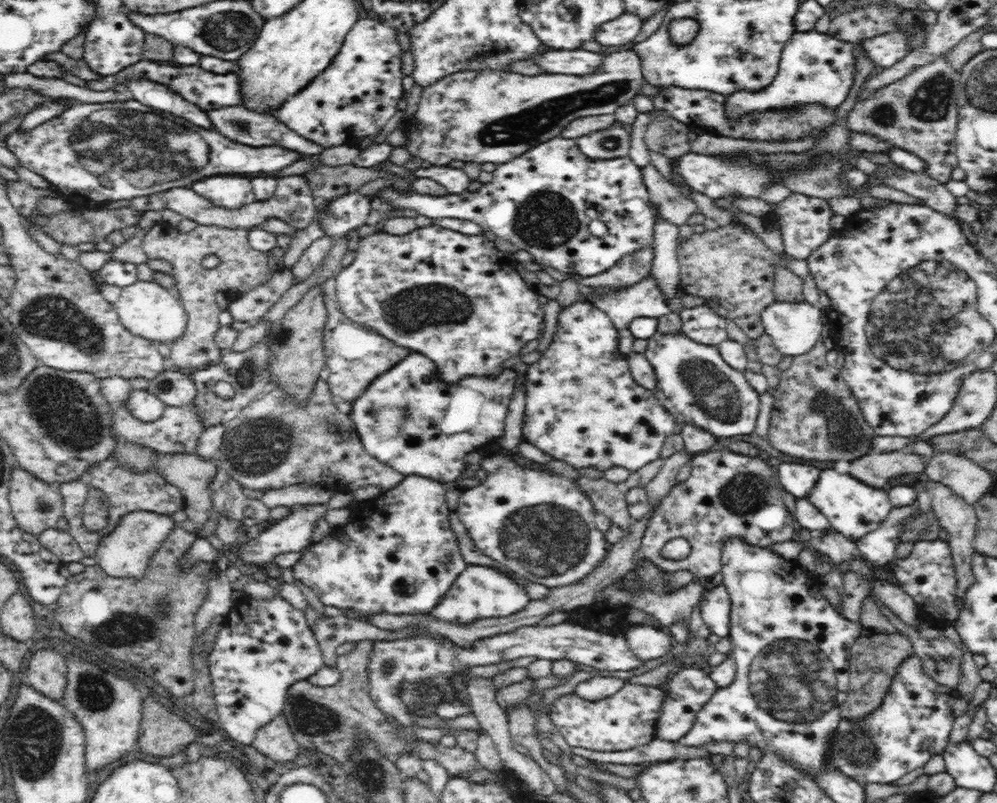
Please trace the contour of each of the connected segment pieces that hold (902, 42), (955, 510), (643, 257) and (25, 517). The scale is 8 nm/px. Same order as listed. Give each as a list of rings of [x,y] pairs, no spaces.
[[[890,32],[890,34],[880,34],[871,39],[861,41],[866,56],[870,62],[880,68],[890,68],[896,62],[902,60],[909,52],[905,32]]]
[[[928,481],[923,487],[929,492],[931,497],[931,509],[934,511],[937,521],[943,529],[949,534],[947,543],[949,544],[951,555],[953,556],[955,571],[957,572],[958,592],[956,607],[964,607],[965,595],[970,586],[974,584],[975,576],[972,573],[972,556],[975,548],[973,542],[977,532],[977,513],[970,503],[966,502],[961,496],[958,496],[948,486],[934,481]]]
[[[654,245],[620,260],[608,271],[578,279],[580,288],[625,288],[646,278],[653,267]]]
[[[18,466],[12,470],[8,500],[18,526],[30,534],[38,535],[48,528],[55,528],[56,522],[64,516],[64,497],[58,491],[60,483],[48,483]]]

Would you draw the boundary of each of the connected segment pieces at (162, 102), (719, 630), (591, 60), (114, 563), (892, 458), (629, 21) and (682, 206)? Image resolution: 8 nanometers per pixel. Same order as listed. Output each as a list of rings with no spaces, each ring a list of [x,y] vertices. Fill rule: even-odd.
[[[137,78],[131,81],[128,79],[125,85],[132,93],[133,99],[141,104],[161,112],[170,112],[173,116],[184,118],[205,130],[215,130],[206,112],[182,98],[166,85],[146,78]]]
[[[719,585],[703,592],[701,599],[702,619],[712,634],[729,638],[731,599],[725,586]]]
[[[547,48],[536,60],[536,65],[552,74],[582,75],[592,74],[594,70],[598,70],[602,60],[604,55],[581,48],[578,50]]]
[[[136,511],[125,514],[120,518],[118,526],[100,540],[94,554],[95,561],[106,574],[116,579],[122,577],[138,579],[144,576],[152,555],[177,525],[178,523],[170,515],[157,512]]]
[[[909,451],[887,453],[870,452],[856,460],[849,461],[848,474],[864,484],[881,489],[890,478],[901,474],[922,474],[928,459]]]
[[[624,13],[618,16],[616,20],[610,20],[606,24],[602,24],[596,32],[594,32],[594,40],[603,46],[622,46],[630,44],[642,28],[642,17],[634,15],[634,13]]]
[[[654,166],[642,169],[643,182],[649,192],[652,205],[656,205],[654,216],[659,216],[677,226],[686,224],[692,214],[699,212],[698,206],[684,197],[680,191],[665,180]]]

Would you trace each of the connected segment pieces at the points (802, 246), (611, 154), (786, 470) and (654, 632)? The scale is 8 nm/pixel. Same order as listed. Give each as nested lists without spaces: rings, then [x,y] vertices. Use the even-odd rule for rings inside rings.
[[[791,193],[786,199],[775,204],[775,207],[764,216],[764,219],[775,226],[782,237],[784,254],[798,260],[807,260],[819,247],[830,241],[836,230],[830,227],[830,218],[835,213],[828,201],[823,198],[806,196],[802,193]]]
[[[615,125],[606,130],[592,132],[575,139],[580,151],[594,160],[628,157],[631,132],[625,125]]]
[[[784,462],[778,468],[779,484],[783,489],[797,498],[805,498],[814,488],[821,470],[806,464],[790,464]]]
[[[634,625],[625,632],[630,651],[638,661],[649,661],[666,656],[672,647],[672,635],[663,627]]]

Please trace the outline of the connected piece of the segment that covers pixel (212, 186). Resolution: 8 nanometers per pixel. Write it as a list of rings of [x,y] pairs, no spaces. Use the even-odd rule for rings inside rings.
[[[212,176],[197,181],[190,188],[215,206],[227,210],[236,210],[256,201],[249,176]]]

